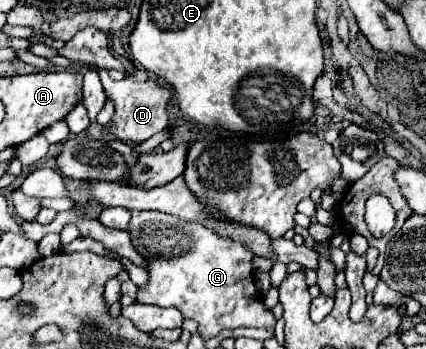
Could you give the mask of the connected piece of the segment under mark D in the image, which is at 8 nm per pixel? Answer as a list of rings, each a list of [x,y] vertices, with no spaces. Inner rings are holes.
[[[97,69],[97,73],[101,77],[107,97],[114,103],[115,114],[108,131],[111,131],[117,139],[141,143],[167,127],[169,117],[167,117],[165,107],[167,107],[167,101],[171,99],[169,89],[163,89],[157,81],[137,81],[135,77],[125,77],[121,81],[113,81],[105,69]]]

